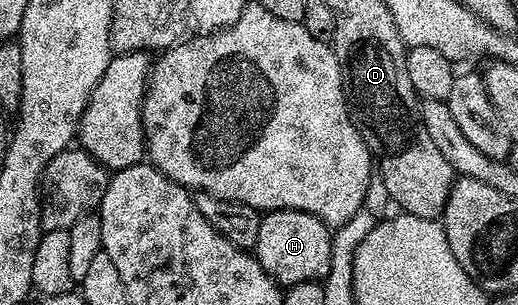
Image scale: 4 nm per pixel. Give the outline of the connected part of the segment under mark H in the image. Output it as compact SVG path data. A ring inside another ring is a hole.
M274 209L266 212L259 223L259 239L255 256L257 261L282 287L321 281L331 267L333 235L315 215L298 209Z

